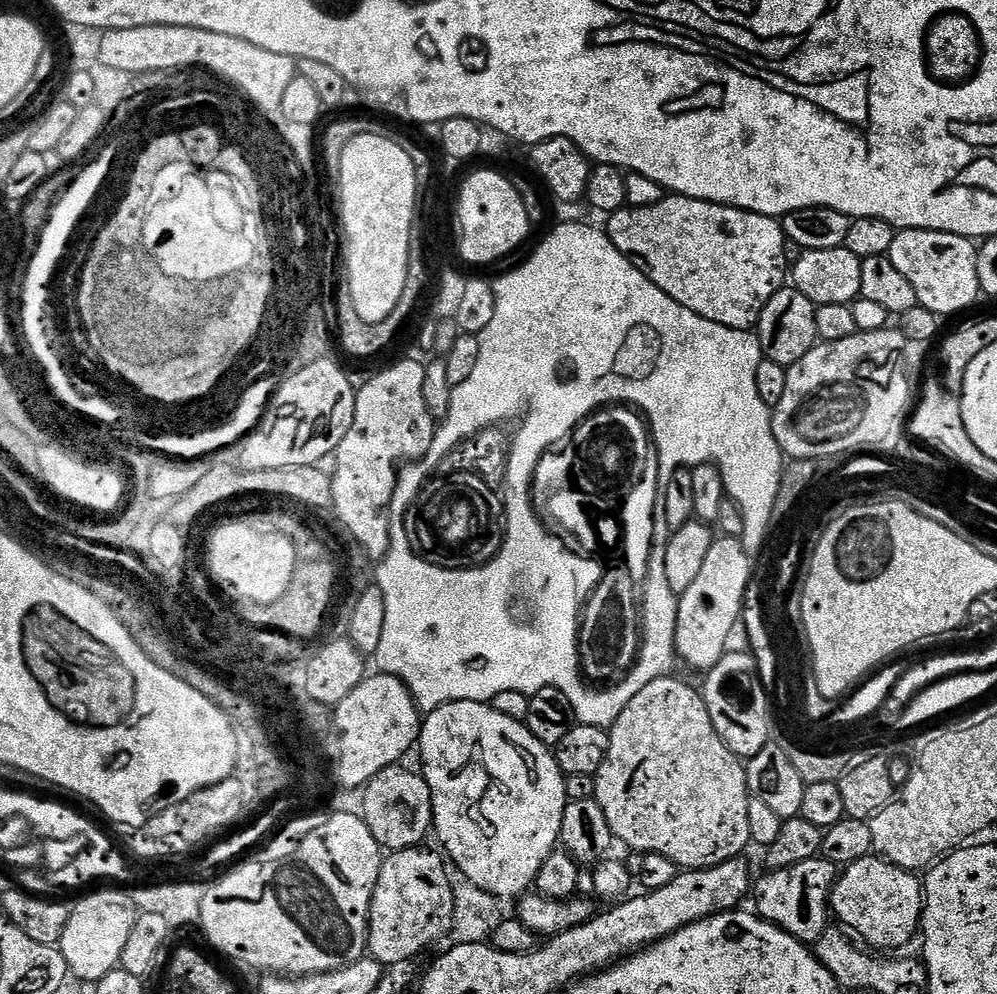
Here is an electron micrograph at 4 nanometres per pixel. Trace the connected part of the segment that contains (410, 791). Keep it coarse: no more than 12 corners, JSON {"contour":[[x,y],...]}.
{"contour":[[383,768],[360,815],[381,849],[419,847],[432,830],[423,775]]}

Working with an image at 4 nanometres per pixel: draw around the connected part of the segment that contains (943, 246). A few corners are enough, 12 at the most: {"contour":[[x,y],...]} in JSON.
{"contour":[[897,231],[887,256],[938,317],[981,299],[977,245]]}

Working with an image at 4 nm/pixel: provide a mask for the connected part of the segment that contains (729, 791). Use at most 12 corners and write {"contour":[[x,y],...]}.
{"contour":[[669,674],[618,714],[595,800],[680,870],[750,848],[745,761]]}

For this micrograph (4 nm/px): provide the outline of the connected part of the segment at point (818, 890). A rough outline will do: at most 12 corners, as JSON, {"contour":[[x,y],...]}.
{"contour":[[836,865],[765,871],[756,915],[803,944],[830,927]]}

